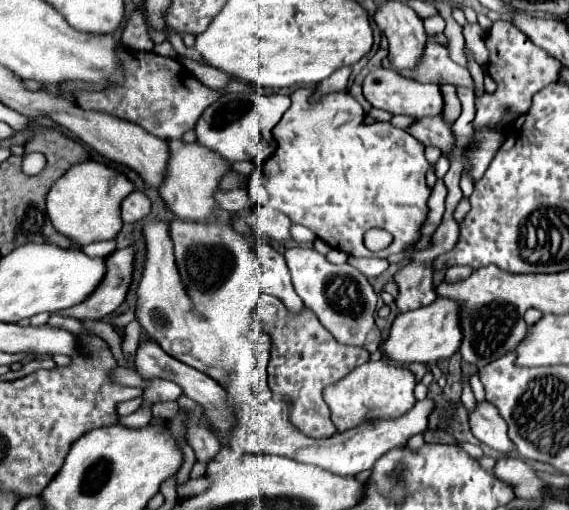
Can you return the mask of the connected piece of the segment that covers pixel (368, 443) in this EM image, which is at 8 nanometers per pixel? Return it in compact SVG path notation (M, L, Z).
M266 391L266 393L258 395L258 399L254 403L254 415L250 419L250 433L246 437L244 451L246 453L284 455L298 463L310 463L310 465L316 465L316 467L326 469L336 475L358 475L360 471L372 469L374 463L388 451L400 449L408 443L410 437L424 433L428 429L428 415L432 413L434 407L436 407L436 403L432 399L422 399L410 411L406 411L404 415L400 415L396 419L370 421L370 423L362 423L350 431L336 433L328 439L312 439L312 437L306 437L304 433L296 431L296 427L292 427L292 423L288 423L282 417L282 413L280 413L282 407Z

